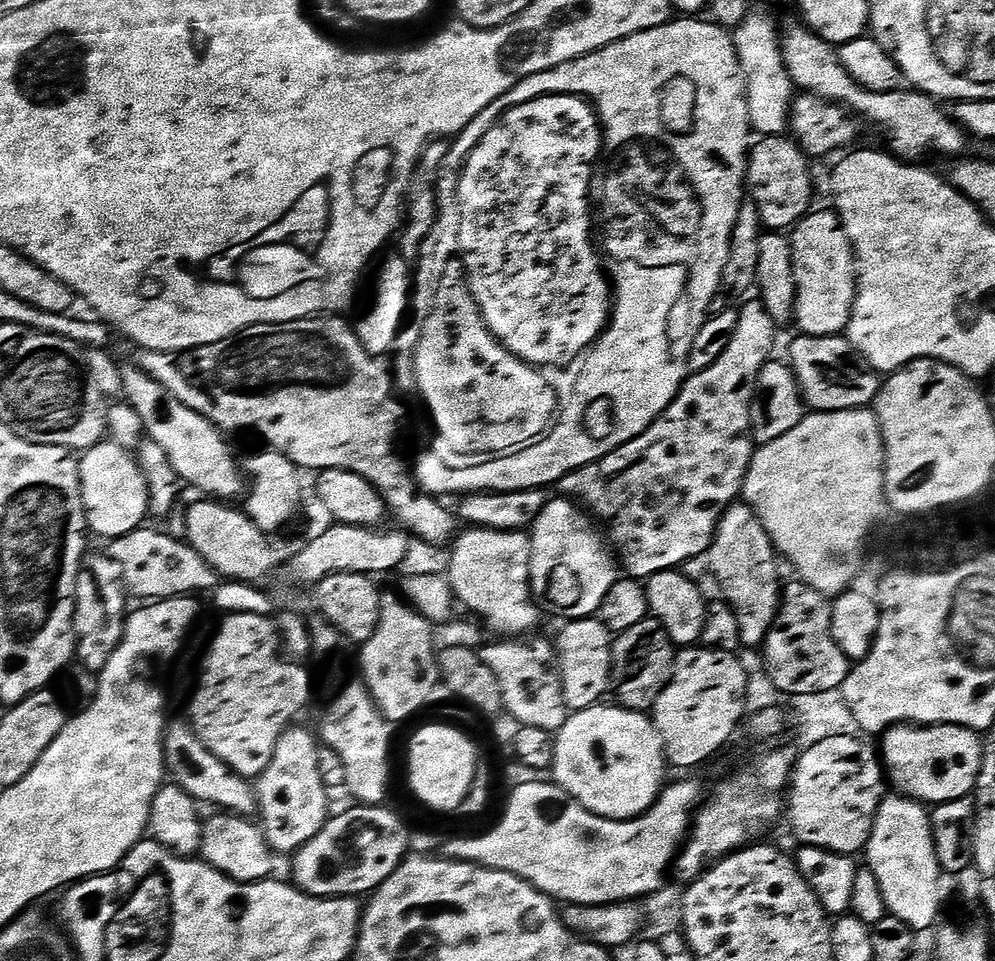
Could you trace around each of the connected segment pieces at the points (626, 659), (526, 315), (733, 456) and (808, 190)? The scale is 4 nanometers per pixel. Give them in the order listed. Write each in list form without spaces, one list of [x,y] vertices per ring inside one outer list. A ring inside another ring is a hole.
[[[654,618],[630,626],[630,630],[619,633],[612,646],[611,695],[616,695],[615,703],[631,712],[647,713],[655,709],[656,699],[666,690],[676,665],[677,649],[666,634],[666,630]]]
[[[543,96],[537,100],[526,102],[522,106],[505,112],[498,123],[474,146],[470,158],[464,163],[464,169],[457,180],[452,180],[452,196],[448,196],[448,203],[452,203],[452,212],[440,212],[436,221],[446,224],[450,232],[450,218],[454,230],[459,231],[458,252],[464,260],[462,267],[466,270],[467,278],[472,279],[472,288],[476,289],[480,304],[483,304],[485,316],[498,328],[500,336],[508,344],[520,350],[521,356],[531,357],[532,360],[565,361],[575,355],[597,333],[603,333],[608,327],[612,314],[614,293],[612,285],[606,275],[606,269],[598,255],[593,231],[594,224],[590,219],[590,197],[592,195],[592,173],[600,158],[602,147],[602,125],[589,101],[578,96]]]
[[[752,298],[749,304],[739,305],[734,338],[730,338],[730,346],[722,350],[722,358],[714,366],[691,373],[668,409],[638,438],[560,479],[559,491],[579,502],[600,524],[608,527],[607,539],[631,579],[647,582],[654,574],[679,569],[690,558],[704,556],[716,537],[722,514],[737,503],[754,451],[750,422],[752,395],[756,393],[762,366],[773,359],[776,332],[778,325],[766,314],[759,299]]]
[[[787,135],[765,136],[759,142],[761,144],[753,143],[750,148],[746,177],[747,195],[754,202],[760,215],[760,223],[765,229],[791,230],[813,207],[809,157],[800,149],[795,139]]]

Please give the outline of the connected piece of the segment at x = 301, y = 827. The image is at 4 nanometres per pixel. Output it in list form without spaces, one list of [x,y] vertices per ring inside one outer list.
[[[289,727],[287,732],[281,734],[270,766],[266,766],[264,773],[254,780],[258,820],[268,847],[276,854],[296,853],[302,846],[306,846],[306,842],[313,840],[330,819],[317,737],[313,733],[312,737],[304,728],[296,727]]]

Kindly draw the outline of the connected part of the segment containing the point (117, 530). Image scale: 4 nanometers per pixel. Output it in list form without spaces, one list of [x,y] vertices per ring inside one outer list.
[[[101,442],[89,448],[79,457],[80,489],[84,503],[84,516],[88,519],[88,527],[94,533],[107,538],[115,538],[130,534],[134,529],[145,523],[144,516],[148,511],[148,487],[142,470],[136,464],[136,457],[129,449],[111,442]]]

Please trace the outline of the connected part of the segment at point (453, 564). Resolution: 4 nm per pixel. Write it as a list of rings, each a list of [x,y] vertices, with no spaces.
[[[473,527],[464,531],[455,537],[451,545],[451,560],[446,573],[455,599],[461,605],[464,603],[474,615],[481,616],[493,637],[524,638],[535,633],[532,631],[539,626],[542,612],[532,601],[529,533]]]

